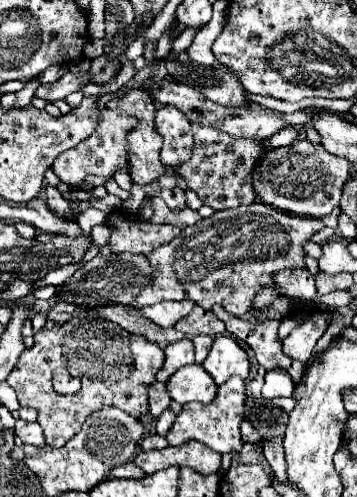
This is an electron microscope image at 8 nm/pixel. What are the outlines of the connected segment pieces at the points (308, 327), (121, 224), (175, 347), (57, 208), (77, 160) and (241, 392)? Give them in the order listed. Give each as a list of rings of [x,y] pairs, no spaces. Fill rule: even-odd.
[[[316,310],[310,314],[306,322],[302,322],[298,328],[294,328],[284,340],[284,354],[288,354],[294,360],[308,362],[314,354],[314,346],[318,338],[326,332],[328,324],[332,320],[332,314],[328,310]]]
[[[122,210],[112,212],[108,222],[116,226],[116,230],[110,236],[110,246],[114,254],[120,254],[120,252],[150,254],[152,250],[156,250],[156,246],[170,242],[182,232],[180,228],[170,224],[150,224],[150,222],[138,224]]]
[[[188,338],[172,342],[170,346],[164,348],[164,352],[166,352],[166,362],[164,362],[162,370],[156,376],[158,382],[166,382],[182,366],[194,364],[194,346],[192,346],[192,342]]]
[[[46,186],[46,202],[60,216],[64,216],[68,212],[68,208],[70,208],[70,200],[62,198],[62,194],[54,186]]]
[[[104,108],[96,130],[88,138],[84,138],[84,142],[80,142],[76,148],[66,150],[64,154],[60,154],[60,158],[56,158],[56,162],[52,164],[54,174],[64,184],[80,184],[80,182],[84,182],[84,178],[88,174],[102,176],[102,178],[112,178],[114,172],[128,170],[126,134],[128,134],[128,130],[132,130],[132,126],[136,126],[136,118],[124,114],[124,110],[120,110],[120,108]]]
[[[232,376],[228,382],[224,382],[218,388],[218,394],[212,402],[200,404],[190,402],[182,408],[182,412],[176,416],[174,426],[170,428],[166,440],[170,446],[182,446],[190,440],[198,440],[212,448],[218,454],[230,454],[242,450],[242,438],[240,438],[240,422],[244,420],[244,404],[246,404],[246,386],[240,376]]]

